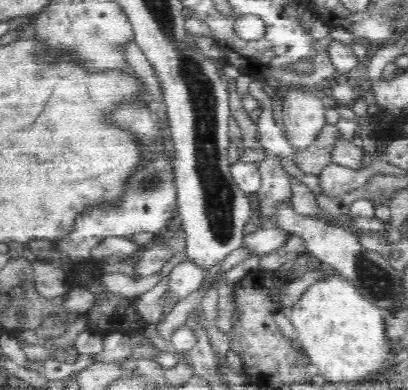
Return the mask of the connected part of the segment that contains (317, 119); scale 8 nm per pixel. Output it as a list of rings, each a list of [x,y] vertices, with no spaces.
[[[291,88],[281,99],[283,108],[278,120],[289,144],[297,150],[309,148],[326,124],[325,105],[305,88]]]

